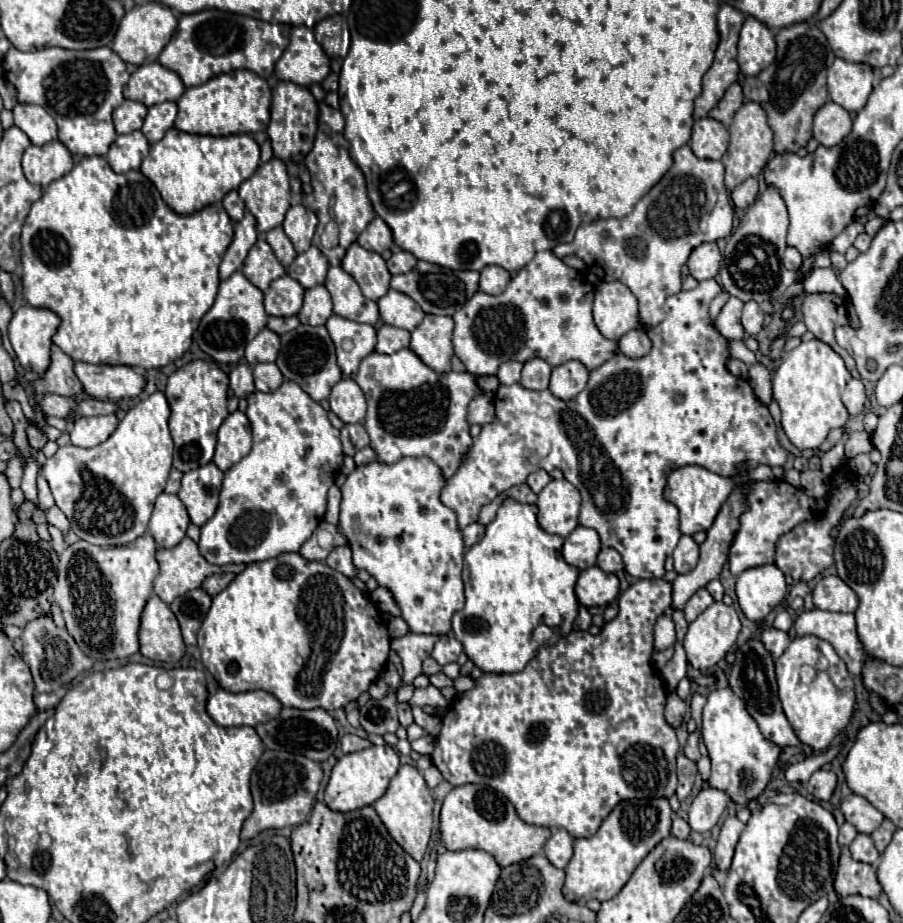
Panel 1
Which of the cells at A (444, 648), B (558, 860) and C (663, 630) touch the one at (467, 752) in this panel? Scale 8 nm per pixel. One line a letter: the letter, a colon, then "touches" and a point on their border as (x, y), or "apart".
A: apart
B: touches (566, 831)
C: touches (653, 630)

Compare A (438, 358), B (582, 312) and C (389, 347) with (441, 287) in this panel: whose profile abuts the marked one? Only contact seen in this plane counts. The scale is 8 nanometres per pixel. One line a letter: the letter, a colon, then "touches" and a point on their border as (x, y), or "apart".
A: touches (439, 315)
B: touches (466, 302)
C: apart

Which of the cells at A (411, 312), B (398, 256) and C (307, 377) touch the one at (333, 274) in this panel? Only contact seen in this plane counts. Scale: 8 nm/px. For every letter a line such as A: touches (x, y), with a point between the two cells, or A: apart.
A: touches (378, 312)
B: apart
C: apart

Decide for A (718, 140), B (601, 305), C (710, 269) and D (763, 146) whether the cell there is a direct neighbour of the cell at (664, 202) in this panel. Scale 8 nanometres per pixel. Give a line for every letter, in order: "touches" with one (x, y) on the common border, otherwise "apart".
A: touches (701, 157)
B: touches (631, 292)
C: touches (694, 248)
D: touches (724, 176)

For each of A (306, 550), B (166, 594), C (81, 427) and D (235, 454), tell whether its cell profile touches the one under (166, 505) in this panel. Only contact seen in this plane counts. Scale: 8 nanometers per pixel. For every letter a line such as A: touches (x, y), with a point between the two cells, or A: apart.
A: apart
B: touches (172, 546)
C: apart
D: apart

